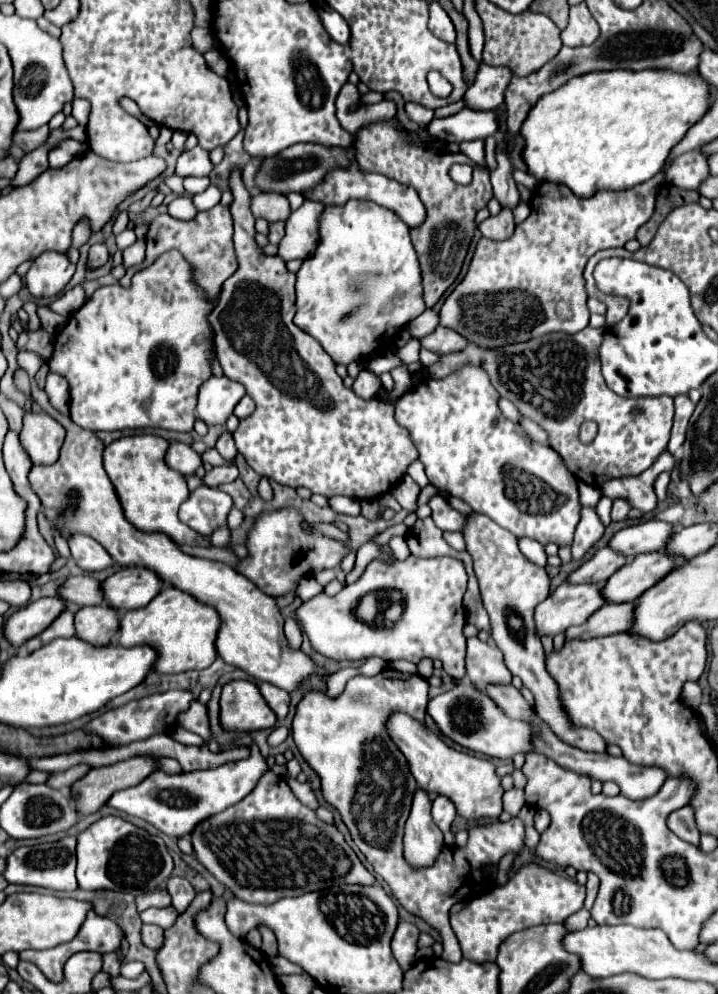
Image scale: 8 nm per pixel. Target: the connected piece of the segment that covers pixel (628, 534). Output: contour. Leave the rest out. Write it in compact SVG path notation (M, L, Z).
M651 518L647 522L619 530L609 542L609 546L617 548L617 552L623 552L623 556L633 560L637 554L663 550L673 534L675 534L673 524Z

